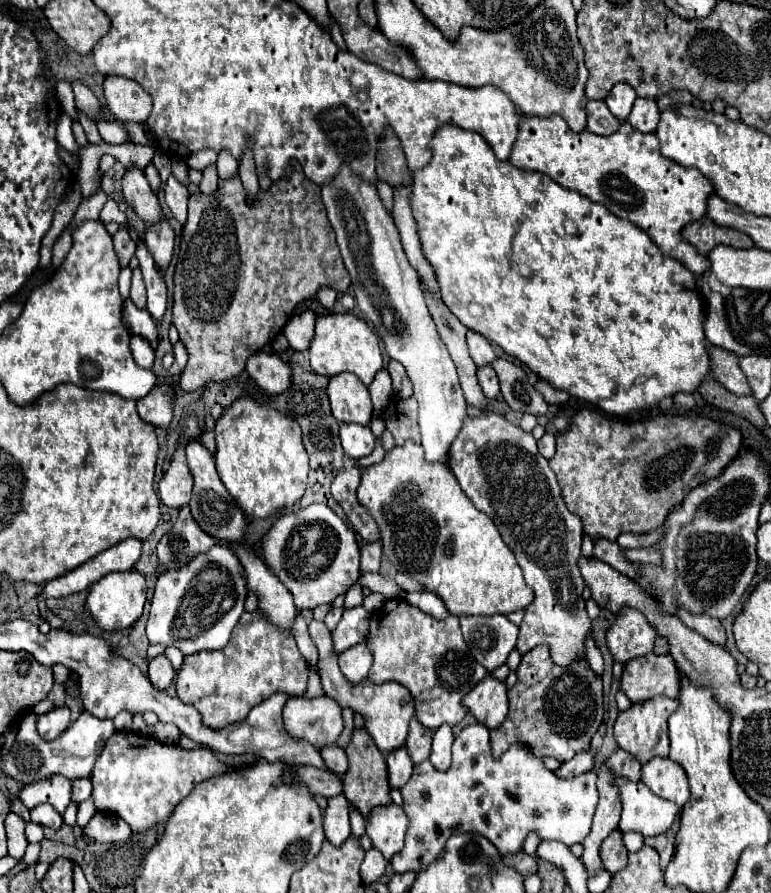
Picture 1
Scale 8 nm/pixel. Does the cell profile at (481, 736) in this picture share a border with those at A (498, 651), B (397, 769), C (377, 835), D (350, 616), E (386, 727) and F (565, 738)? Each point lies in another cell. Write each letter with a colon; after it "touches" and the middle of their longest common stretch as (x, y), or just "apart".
A: apart
B: touches (409, 778)
C: touches (406, 833)
D: apart
E: apart
F: touches (508, 747)

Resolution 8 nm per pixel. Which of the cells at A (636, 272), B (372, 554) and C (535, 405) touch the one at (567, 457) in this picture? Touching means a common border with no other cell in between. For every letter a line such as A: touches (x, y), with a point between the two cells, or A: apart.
A: touches (603, 412)
B: apart
C: apart

